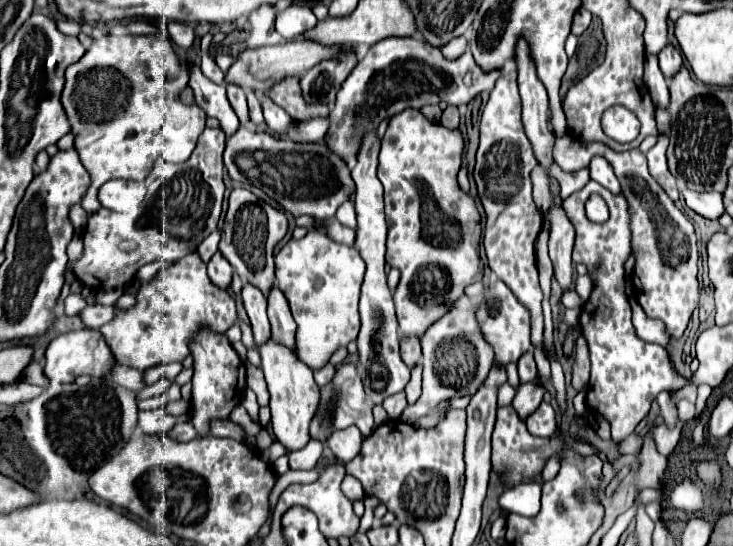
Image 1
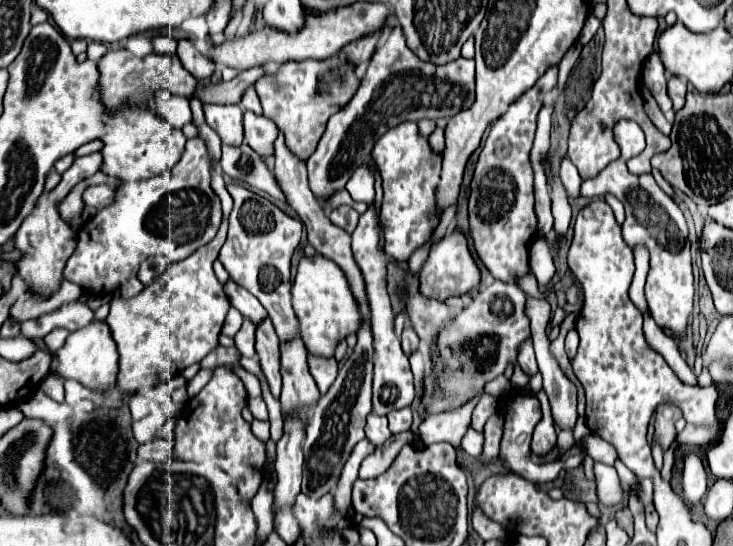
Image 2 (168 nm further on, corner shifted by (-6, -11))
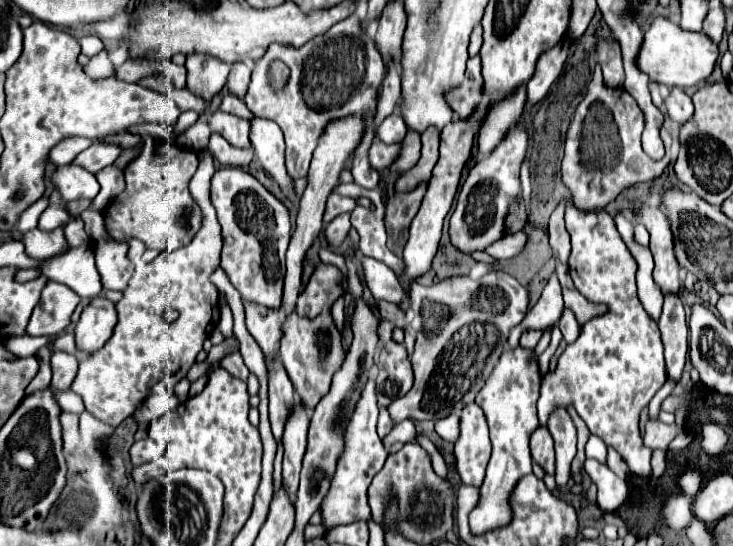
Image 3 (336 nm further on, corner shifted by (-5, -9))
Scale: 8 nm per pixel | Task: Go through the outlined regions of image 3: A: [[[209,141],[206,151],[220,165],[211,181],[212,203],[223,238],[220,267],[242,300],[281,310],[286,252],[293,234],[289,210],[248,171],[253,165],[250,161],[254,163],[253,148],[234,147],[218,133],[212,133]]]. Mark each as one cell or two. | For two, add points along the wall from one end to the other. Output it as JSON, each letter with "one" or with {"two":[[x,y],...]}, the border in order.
{"A":{"two":[[219,166],[239,166],[247,169]]}}

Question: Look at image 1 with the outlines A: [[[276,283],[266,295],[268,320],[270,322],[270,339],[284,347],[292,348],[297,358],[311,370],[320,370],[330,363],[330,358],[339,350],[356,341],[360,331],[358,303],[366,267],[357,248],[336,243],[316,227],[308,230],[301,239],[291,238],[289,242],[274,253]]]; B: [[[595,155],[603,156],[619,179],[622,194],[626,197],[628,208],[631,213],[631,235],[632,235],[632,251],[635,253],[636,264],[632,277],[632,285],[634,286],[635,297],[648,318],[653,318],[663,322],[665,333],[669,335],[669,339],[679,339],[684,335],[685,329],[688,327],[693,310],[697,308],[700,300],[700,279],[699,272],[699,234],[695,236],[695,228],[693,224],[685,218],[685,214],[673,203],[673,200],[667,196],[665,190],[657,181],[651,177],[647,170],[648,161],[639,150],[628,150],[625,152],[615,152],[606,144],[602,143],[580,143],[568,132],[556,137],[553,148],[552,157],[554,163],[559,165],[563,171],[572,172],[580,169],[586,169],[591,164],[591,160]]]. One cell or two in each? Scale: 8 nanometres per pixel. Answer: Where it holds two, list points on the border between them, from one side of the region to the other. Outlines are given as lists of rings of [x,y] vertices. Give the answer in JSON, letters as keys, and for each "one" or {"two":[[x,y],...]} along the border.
{"A":{"two":[[275,283],[288,302],[289,310],[295,323],[294,349]]},"B":"one"}

